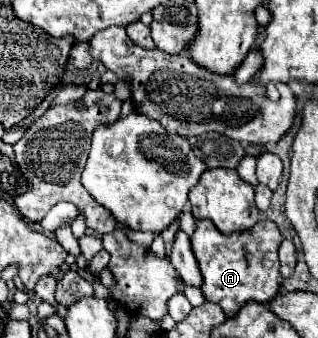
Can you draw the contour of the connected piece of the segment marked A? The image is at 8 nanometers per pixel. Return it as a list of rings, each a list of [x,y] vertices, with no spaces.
[[[208,219],[196,221],[196,231],[190,237],[192,251],[202,273],[202,293],[206,301],[222,307],[226,317],[234,317],[246,301],[266,303],[280,289],[278,245],[282,235],[274,221],[264,219],[264,225],[254,225],[250,231],[222,235]]]

